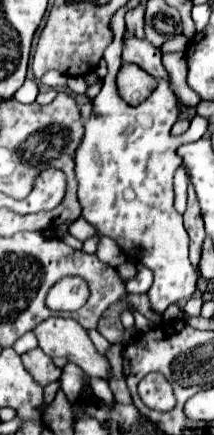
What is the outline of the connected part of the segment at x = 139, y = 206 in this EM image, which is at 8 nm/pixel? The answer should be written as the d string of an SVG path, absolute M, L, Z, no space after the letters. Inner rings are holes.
M114 39L104 51L108 75L94 99L94 111L84 125L84 137L74 153L74 173L78 181L76 197L82 207L82 217L96 229L96 235L86 239L82 249L86 253L96 253L102 237L114 239L122 253L136 257L136 261L154 273L148 297L152 309L164 313L166 307L178 303L178 299L192 297L198 279L188 259L188 233L182 225L182 215L172 205L172 177L182 163L176 155L176 147L188 143L188 137L186 133L180 137L170 135L178 119L178 109L168 81L158 81L154 93L138 107L130 107L120 99L116 89L116 73L122 65L120 53L122 39ZM126 189L134 191L132 201L124 201Z

